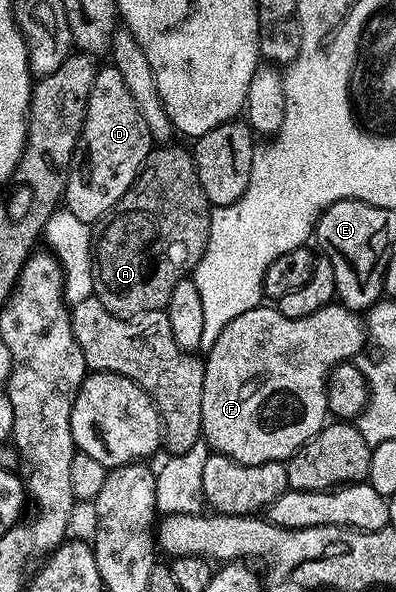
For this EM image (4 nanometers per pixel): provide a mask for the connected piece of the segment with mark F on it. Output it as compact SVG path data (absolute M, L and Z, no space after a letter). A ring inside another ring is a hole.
M262 304L235 316L219 332L219 340L204 355L203 428L201 437L210 451L227 456L239 464L285 462L307 440L311 440L330 417L326 382L329 371L340 362L353 360L365 349L367 326L362 315L340 304L330 304L311 312L311 316L283 316L276 305Z

